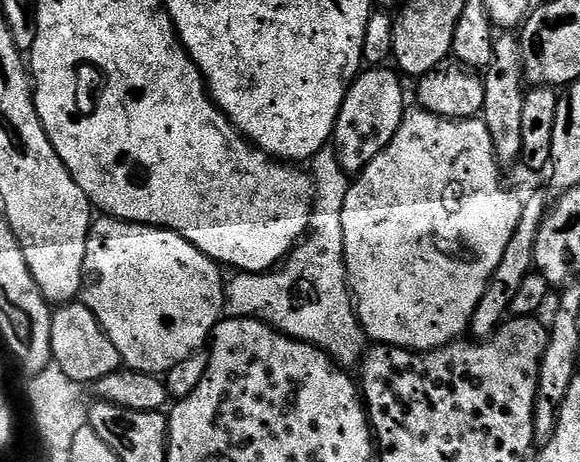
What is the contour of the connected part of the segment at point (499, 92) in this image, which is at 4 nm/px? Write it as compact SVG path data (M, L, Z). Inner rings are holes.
M499 33L494 36L493 57L482 72L485 85L485 105L481 118L489 137L493 137L495 159L500 168L507 169L521 159L521 116L525 106L525 76L523 58L519 48L519 36L515 33Z

